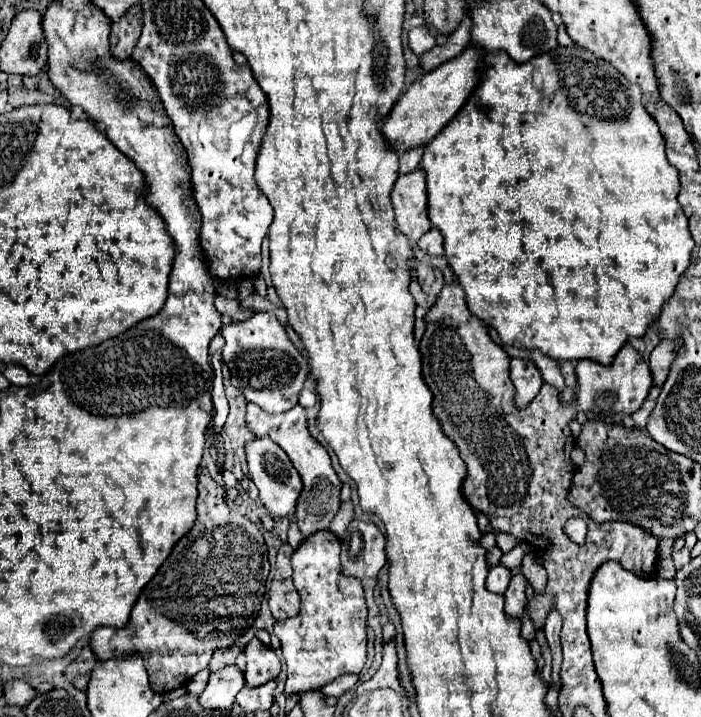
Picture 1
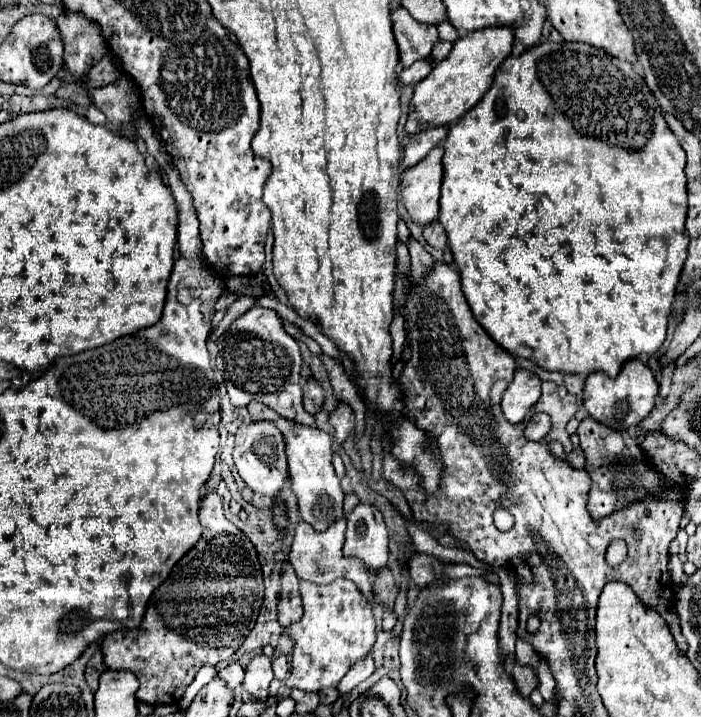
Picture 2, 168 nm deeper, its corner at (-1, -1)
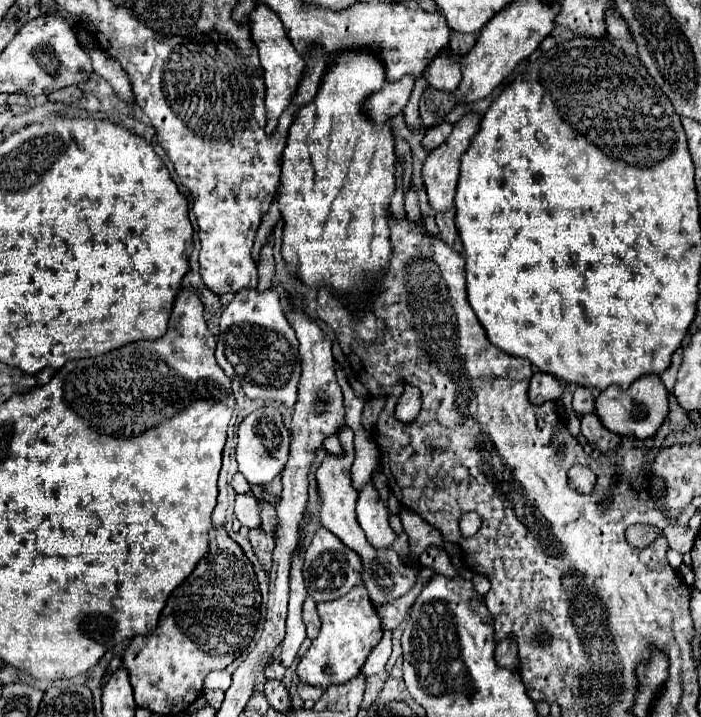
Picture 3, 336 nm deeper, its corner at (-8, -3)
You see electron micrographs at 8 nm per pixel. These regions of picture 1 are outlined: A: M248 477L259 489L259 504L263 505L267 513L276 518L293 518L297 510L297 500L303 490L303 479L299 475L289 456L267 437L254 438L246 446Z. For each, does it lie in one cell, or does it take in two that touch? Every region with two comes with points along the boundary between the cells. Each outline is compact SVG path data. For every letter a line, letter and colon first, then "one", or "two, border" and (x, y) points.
A: one

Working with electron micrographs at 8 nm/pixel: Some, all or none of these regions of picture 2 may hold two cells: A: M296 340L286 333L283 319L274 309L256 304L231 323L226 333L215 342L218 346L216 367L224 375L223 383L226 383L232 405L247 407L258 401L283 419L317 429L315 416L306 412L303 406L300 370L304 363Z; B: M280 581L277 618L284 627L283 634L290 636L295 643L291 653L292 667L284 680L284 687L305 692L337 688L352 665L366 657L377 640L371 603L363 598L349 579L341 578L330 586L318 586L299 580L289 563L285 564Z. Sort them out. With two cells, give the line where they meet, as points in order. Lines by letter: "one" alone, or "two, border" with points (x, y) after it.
A: one
B: two, border (299, 580), (298, 589), (302, 601), (302, 615), (298, 622), (294, 622), (284, 628)

